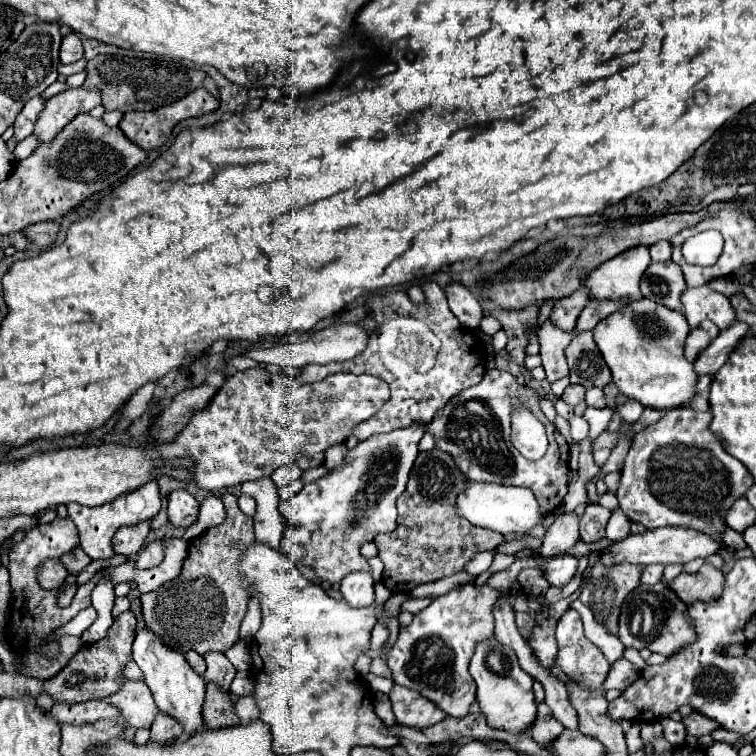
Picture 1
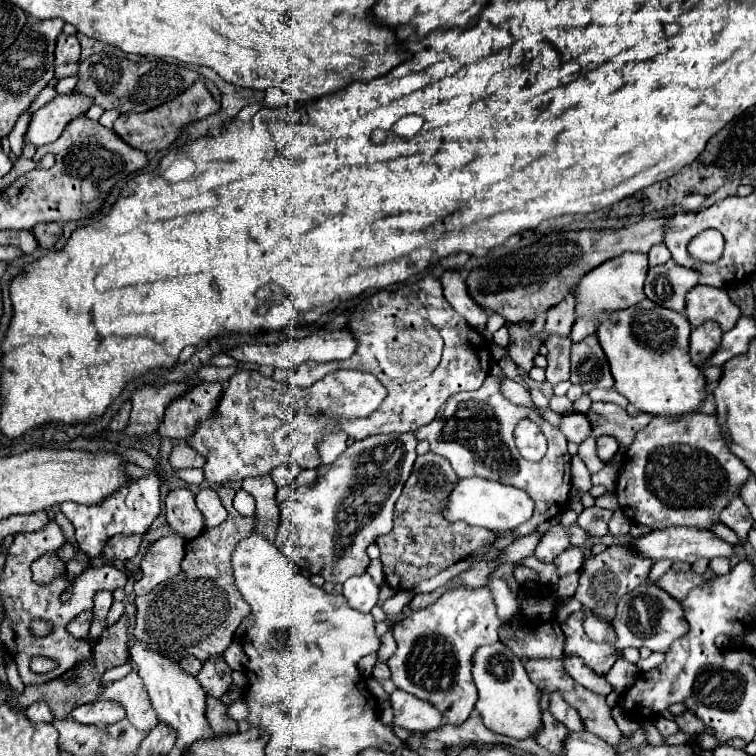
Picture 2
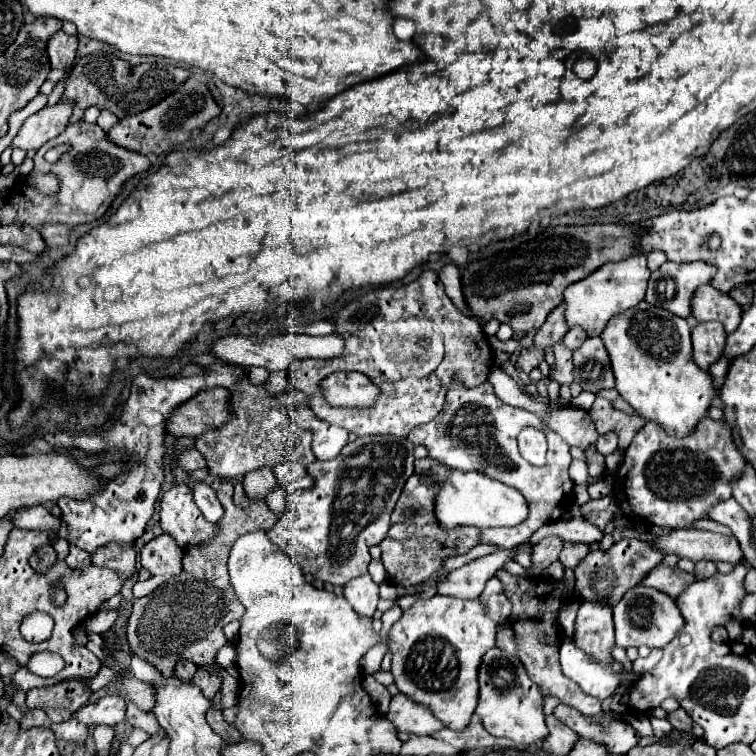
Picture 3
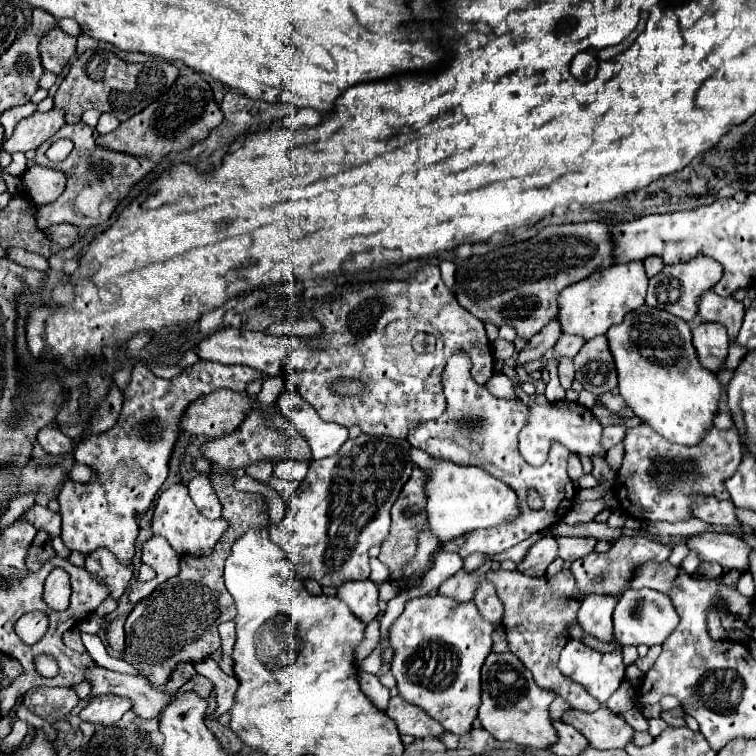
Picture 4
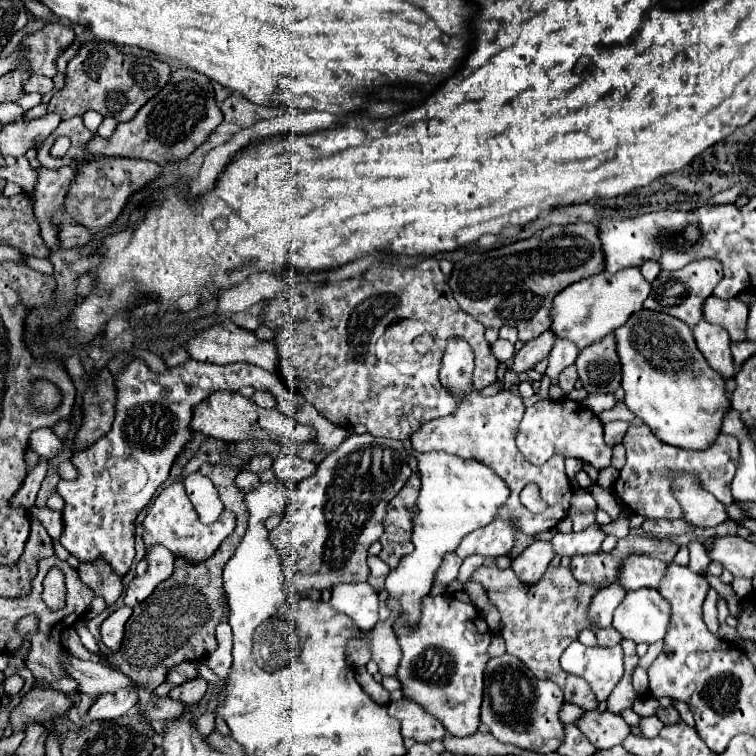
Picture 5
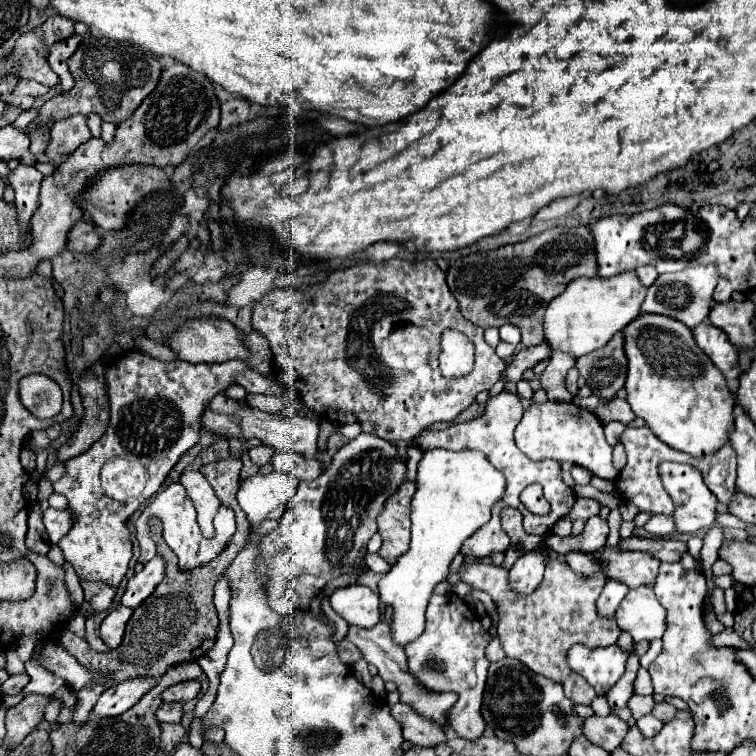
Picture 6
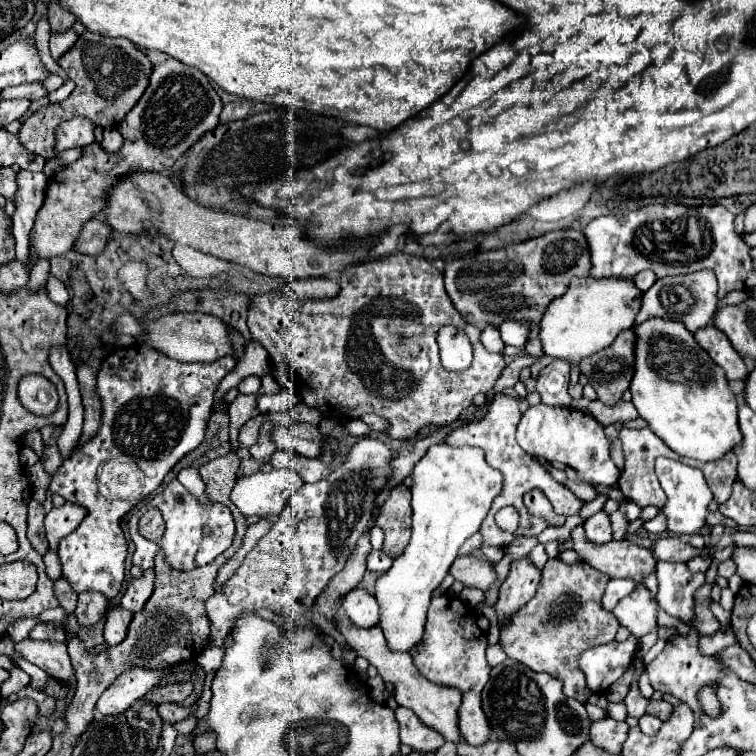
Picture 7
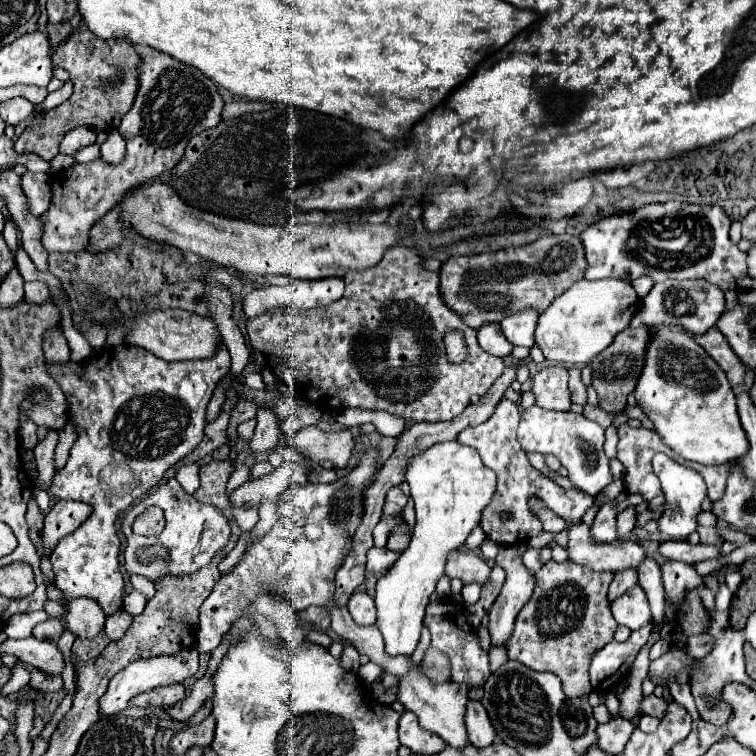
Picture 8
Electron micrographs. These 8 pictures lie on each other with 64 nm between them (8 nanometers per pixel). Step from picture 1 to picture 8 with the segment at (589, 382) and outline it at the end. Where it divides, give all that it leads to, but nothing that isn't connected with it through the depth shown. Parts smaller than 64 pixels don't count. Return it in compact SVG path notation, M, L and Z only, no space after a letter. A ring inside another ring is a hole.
M646 326L644 328L626 328L624 332L616 334L616 340L588 364L592 368L592 386L598 392L598 402L606 412L618 412L626 406L626 398L634 390L636 380L640 376L646 342L648 342Z

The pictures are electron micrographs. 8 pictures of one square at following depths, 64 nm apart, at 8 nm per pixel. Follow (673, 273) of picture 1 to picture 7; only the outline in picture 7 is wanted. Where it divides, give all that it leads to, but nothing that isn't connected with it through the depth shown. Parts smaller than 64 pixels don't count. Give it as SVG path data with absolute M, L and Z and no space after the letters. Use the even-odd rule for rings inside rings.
M700 270L684 276L666 276L652 284L650 290L644 292L642 308L636 316L636 324L644 322L652 316L666 318L666 320L678 320L682 322L690 332L696 332L698 328L704 328L708 322L712 322L712 316L718 310L718 298L716 298L716 276L712 270Z

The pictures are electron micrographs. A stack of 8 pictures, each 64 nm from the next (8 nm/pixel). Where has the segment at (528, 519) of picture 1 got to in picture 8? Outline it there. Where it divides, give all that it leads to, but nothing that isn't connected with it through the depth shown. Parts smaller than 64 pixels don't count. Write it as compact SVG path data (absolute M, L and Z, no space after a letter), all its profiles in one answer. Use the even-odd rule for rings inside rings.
M440 442L416 456L406 470L410 496L416 506L416 524L410 546L400 554L394 566L376 582L376 626L384 636L386 652L410 656L422 634L424 612L430 594L444 576L448 554L456 552L468 534L480 524L482 510L496 492L496 474L484 466L480 454L456 442Z

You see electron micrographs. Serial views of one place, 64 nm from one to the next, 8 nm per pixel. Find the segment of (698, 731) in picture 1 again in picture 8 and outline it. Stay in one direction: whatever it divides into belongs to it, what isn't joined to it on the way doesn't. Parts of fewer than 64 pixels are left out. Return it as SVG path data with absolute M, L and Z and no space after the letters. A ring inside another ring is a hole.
M654 694L652 696L646 696L642 700L642 714L662 718L666 714L666 708L668 708L668 704L664 702L664 698L656 698Z

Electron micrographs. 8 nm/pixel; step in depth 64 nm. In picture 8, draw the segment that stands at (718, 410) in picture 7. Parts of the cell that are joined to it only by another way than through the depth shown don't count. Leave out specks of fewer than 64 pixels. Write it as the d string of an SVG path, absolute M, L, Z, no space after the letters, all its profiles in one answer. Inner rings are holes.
M674 324L648 330L650 340L634 396L660 438L682 458L700 464L724 464L744 456L748 440L738 420L736 396L720 366L688 330Z

